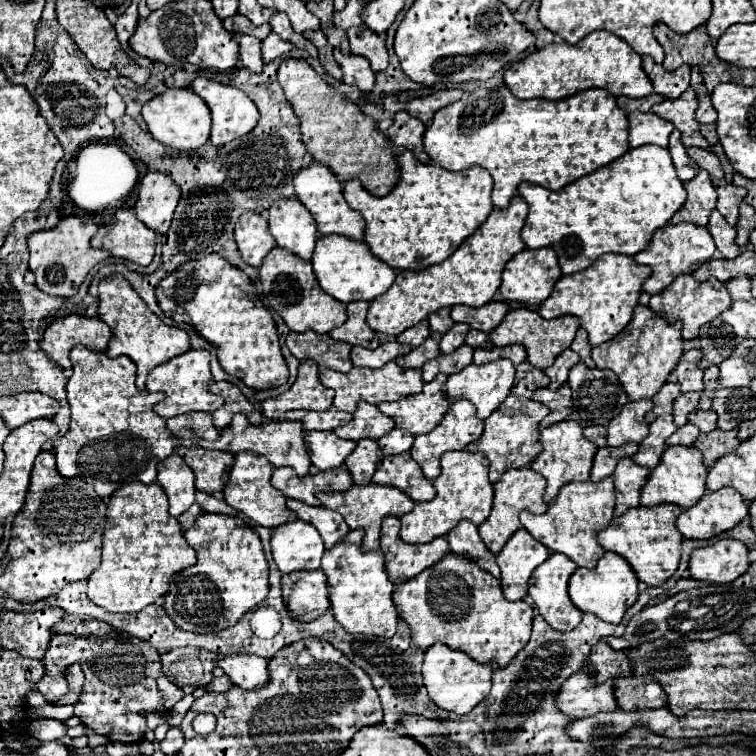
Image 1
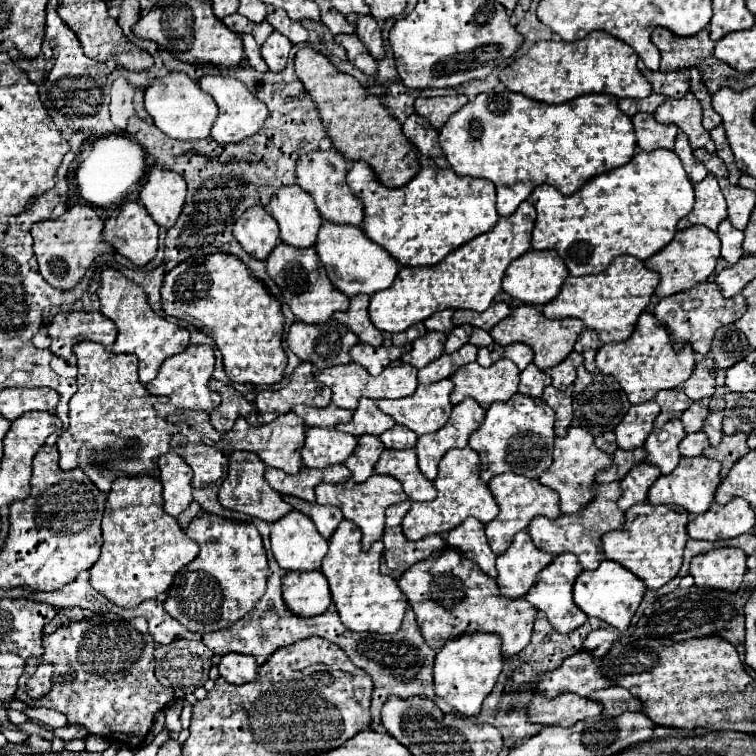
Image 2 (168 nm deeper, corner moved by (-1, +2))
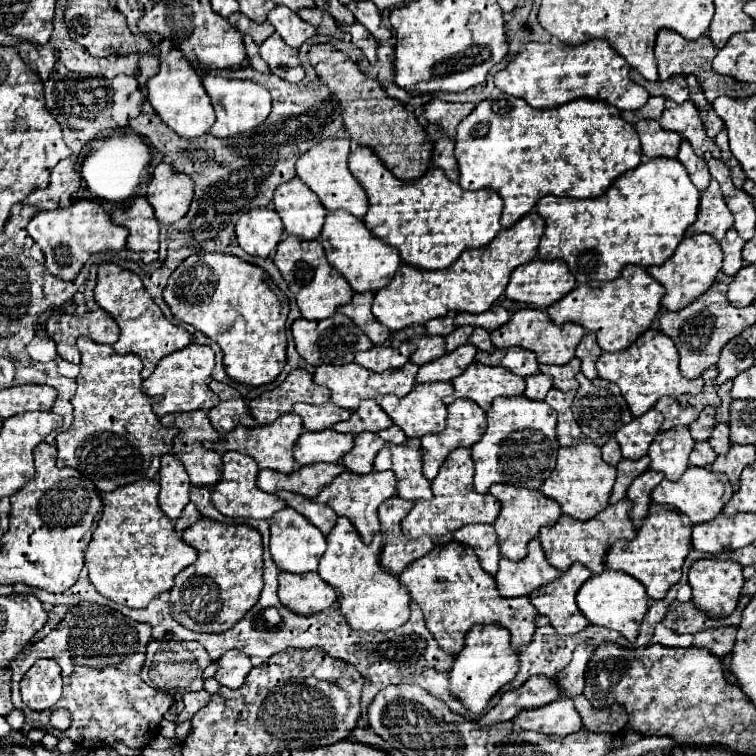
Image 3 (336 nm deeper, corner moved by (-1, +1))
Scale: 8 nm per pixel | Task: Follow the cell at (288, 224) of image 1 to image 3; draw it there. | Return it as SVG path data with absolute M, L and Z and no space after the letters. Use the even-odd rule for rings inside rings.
M293 178L281 184L273 196L275 210L283 220L285 232L301 240L317 240L325 220L325 208L301 180Z

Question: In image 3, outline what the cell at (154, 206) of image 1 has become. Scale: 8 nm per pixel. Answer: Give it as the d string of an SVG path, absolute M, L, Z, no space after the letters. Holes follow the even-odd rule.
M157 164L147 186L147 200L161 224L173 224L183 218L193 198L193 180L169 164Z

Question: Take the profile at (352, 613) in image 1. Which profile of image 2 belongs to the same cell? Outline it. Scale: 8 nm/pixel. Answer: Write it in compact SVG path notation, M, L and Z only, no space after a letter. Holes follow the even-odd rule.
M341 521L329 539L329 553L323 559L321 571L329 581L333 601L337 605L341 623L351 631L395 633L407 611L407 599L397 581L379 571L383 555L383 541L375 541L367 551L361 549L361 531L353 521Z

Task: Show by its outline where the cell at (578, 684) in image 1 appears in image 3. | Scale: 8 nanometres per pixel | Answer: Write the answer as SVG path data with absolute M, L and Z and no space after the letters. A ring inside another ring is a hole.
M571 698L555 700L545 708L537 708L531 712L519 712L513 718L513 724L523 730L535 730L541 734L557 734L567 736L583 728L581 716L577 714Z

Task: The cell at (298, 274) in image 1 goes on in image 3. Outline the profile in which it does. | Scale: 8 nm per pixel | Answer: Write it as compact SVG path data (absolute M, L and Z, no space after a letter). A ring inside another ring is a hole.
M287 236L277 246L273 262L275 262L277 270L281 272L281 276L285 278L289 290L295 294L297 306L305 320L329 318L335 314L335 310L339 306L349 304L349 300L353 296L349 282L345 282L345 278L335 268L329 266L323 246L317 240L307 242L307 240L297 240L295 236Z

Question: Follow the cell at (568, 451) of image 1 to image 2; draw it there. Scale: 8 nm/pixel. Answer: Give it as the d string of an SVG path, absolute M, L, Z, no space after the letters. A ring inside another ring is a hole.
M569 427L565 437L555 439L553 463L539 477L539 481L545 487L549 487L549 489L559 493L561 513L573 515L573 513L581 511L581 507L585 507L589 501L593 501L593 497L595 497L595 491L593 491L595 475L599 471L603 471L603 469L609 469L609 467L611 467L611 457L595 447L593 435L589 435L589 431L585 431L585 427Z

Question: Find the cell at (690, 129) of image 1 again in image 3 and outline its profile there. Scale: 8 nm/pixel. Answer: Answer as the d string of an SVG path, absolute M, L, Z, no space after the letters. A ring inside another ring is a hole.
M685 100L683 104L669 104L659 120L663 130L673 130L681 134L695 150L697 156L703 156L705 152L711 152L715 158L719 158L719 148L715 142L705 134L705 126L701 122L699 110L691 100Z

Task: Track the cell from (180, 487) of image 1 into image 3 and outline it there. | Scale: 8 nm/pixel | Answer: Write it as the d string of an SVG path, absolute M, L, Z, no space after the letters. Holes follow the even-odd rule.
M173 454L161 456L161 470L159 470L159 506L171 518L177 520L181 510L189 504L189 474L185 472L183 464Z

